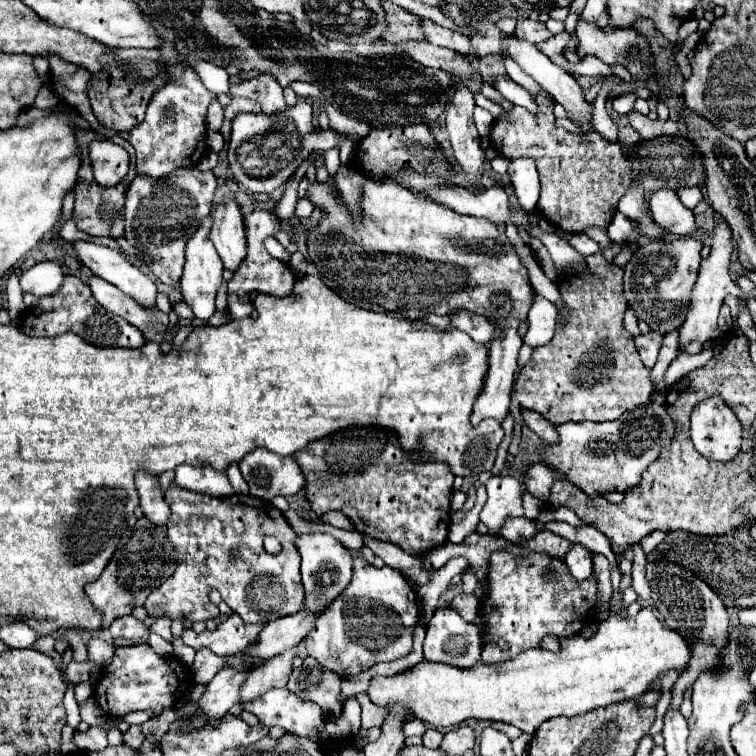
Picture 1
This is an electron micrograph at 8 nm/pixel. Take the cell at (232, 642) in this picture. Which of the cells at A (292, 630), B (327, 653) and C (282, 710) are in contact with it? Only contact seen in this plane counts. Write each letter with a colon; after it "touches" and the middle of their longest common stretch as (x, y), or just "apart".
A: touches (250, 646)
B: apart
C: apart

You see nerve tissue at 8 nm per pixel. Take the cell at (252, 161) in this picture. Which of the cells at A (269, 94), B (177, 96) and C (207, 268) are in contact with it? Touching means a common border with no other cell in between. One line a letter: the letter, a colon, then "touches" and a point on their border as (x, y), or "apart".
A: touches (274, 112)
B: apart
C: apart

